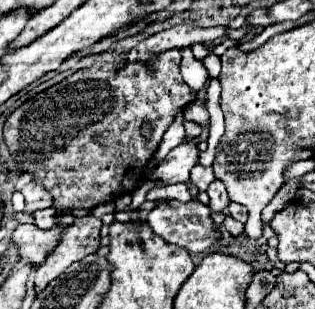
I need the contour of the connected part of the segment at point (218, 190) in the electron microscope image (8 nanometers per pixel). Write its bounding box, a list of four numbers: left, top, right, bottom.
[206,179,230,211]

